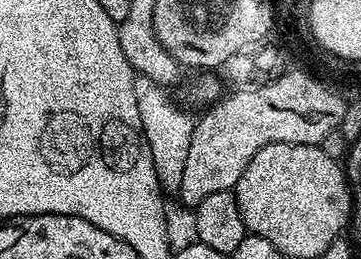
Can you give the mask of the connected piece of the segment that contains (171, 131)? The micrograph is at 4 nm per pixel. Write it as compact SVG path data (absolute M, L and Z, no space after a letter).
M138 75L134 81L136 89L136 109L140 109L140 121L148 149L152 149L152 165L156 169L158 184L163 192L181 192L184 181L184 164L188 161L188 145L192 145L195 120L186 111L174 104L171 92L156 81Z

